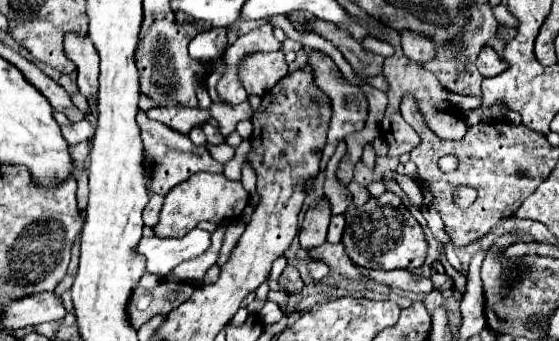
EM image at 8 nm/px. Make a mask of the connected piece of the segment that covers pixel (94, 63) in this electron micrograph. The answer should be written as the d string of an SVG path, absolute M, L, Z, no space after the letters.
M66 34L64 50L78 68L78 88L86 100L96 100L96 86L100 76L100 62L90 38Z

